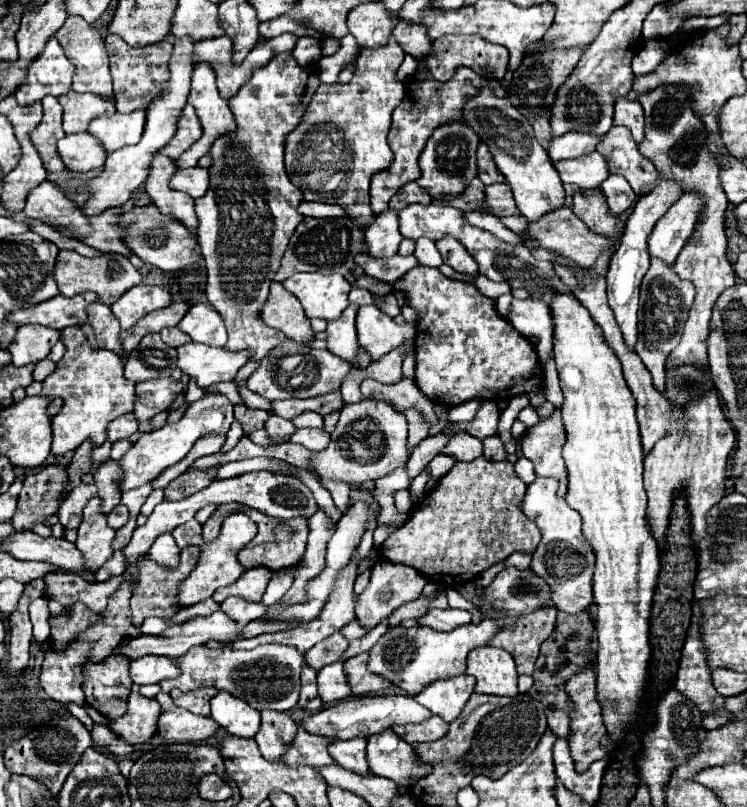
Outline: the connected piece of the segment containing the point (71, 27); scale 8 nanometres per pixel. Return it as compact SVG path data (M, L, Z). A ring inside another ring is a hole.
M68 16L64 26L56 32L56 38L60 40L60 46L68 54L70 62L76 66L72 90L76 90L76 92L94 92L94 94L112 94L108 52L106 52L104 40L98 34L98 30L80 16Z

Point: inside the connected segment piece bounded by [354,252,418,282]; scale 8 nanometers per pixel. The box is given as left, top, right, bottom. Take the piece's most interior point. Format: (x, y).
(386, 269)

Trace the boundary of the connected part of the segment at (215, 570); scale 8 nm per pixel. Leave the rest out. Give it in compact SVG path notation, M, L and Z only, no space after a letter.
M236 512L236 514L230 514L224 524L222 524L222 530L218 534L218 538L214 538L210 544L204 542L200 548L200 558L194 566L194 570L190 572L190 576L186 580L180 582L178 586L178 594L176 594L176 602L178 606L188 606L188 604L196 604L208 596L212 596L216 592L216 588L220 586L230 586L234 584L242 574L244 574L244 566L238 562L238 550L244 548L244 544L248 544L254 536L256 536L256 524L250 520L250 516L242 514L242 512Z

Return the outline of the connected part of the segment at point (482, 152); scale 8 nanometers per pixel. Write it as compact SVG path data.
M484 142L478 146L478 178L486 186L496 184L496 182L504 182L504 176L496 170L492 156L488 154L488 146L484 146Z

